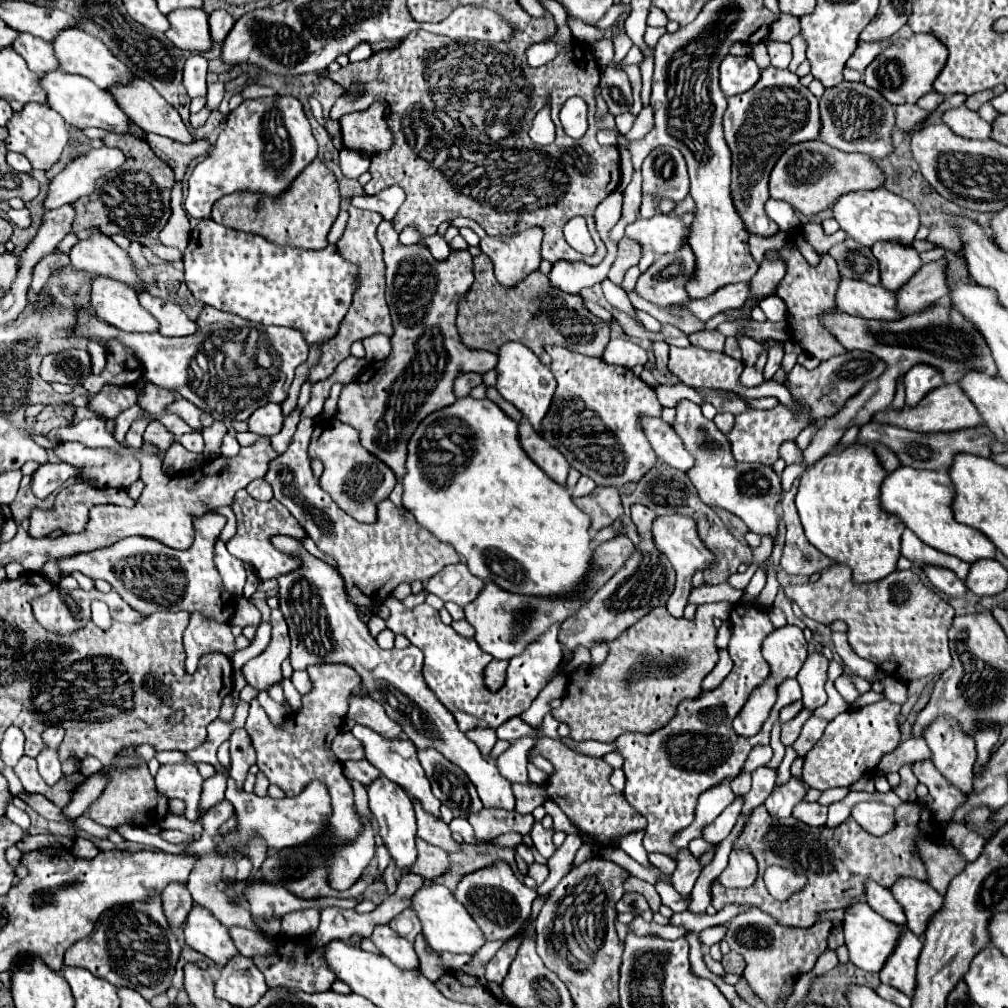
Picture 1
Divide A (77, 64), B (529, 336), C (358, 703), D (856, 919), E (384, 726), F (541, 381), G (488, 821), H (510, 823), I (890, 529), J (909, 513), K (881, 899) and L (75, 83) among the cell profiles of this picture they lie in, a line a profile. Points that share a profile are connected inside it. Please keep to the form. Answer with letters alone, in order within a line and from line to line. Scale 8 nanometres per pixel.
A
B
C E
D
F
G H
I
J
K
L

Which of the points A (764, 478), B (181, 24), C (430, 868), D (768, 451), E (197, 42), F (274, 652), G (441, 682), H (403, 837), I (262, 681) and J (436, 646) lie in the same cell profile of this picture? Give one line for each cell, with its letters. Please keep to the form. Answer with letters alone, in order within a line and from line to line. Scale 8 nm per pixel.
A
B E
C
D
F I
G J
H

